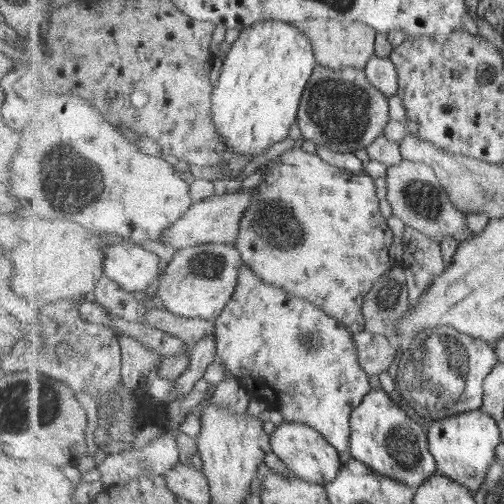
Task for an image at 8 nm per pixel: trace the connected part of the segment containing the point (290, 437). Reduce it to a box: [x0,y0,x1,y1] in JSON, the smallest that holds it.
[270,421,342,485]

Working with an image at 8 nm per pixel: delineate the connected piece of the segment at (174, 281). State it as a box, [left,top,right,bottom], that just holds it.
[156,242,243,320]

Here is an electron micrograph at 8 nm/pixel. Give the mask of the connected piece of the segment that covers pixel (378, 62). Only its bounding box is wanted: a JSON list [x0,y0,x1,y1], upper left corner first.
[365,54,398,98]

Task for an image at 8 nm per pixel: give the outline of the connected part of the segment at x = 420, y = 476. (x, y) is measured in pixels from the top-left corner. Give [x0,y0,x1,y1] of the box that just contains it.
[349,390,437,492]

